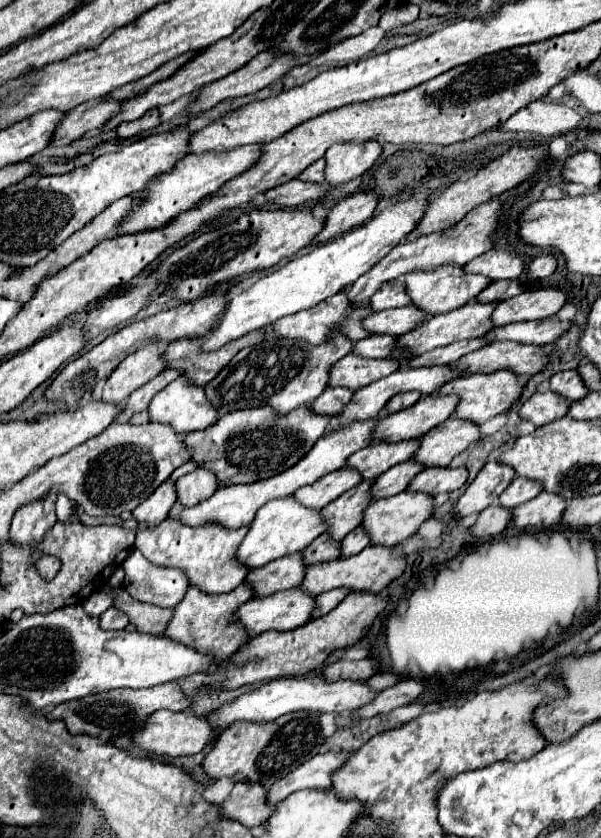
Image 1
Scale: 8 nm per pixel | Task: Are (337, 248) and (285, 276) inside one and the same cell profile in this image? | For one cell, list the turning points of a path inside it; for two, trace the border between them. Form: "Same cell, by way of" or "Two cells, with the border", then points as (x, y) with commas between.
Same cell, by way of (324, 252), (301, 277), (284, 278)

